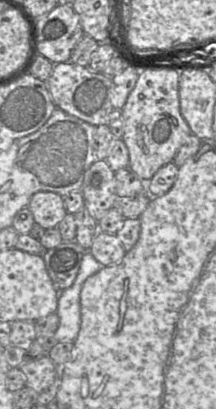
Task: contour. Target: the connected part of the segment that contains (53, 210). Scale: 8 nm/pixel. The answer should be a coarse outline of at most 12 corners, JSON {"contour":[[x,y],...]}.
{"contour":[[36,192],[27,207],[35,223],[56,228],[67,214],[63,197]]}

